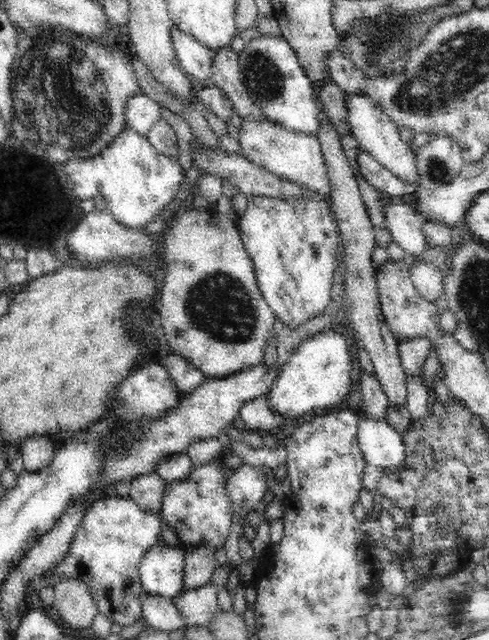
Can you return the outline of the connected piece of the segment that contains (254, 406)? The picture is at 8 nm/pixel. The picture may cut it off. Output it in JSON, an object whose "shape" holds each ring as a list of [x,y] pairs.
{"shape":[[[266,395],[258,396],[253,400],[249,400],[241,406],[237,418],[241,416],[247,430],[263,432],[263,434],[276,433],[286,421],[291,418],[279,417],[273,414],[273,409],[269,409],[269,401]]]}

